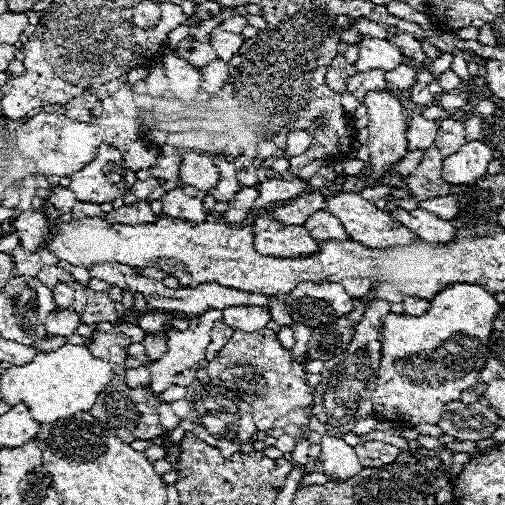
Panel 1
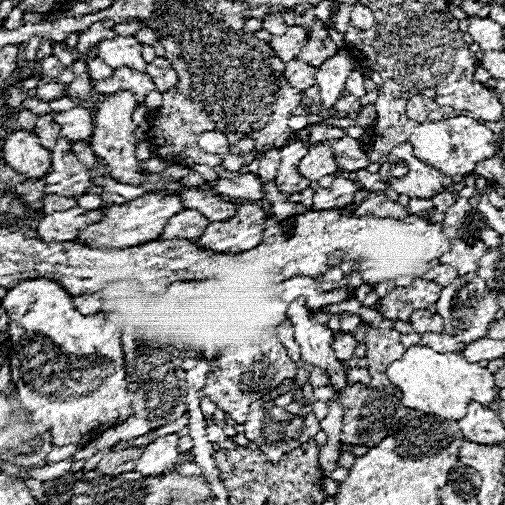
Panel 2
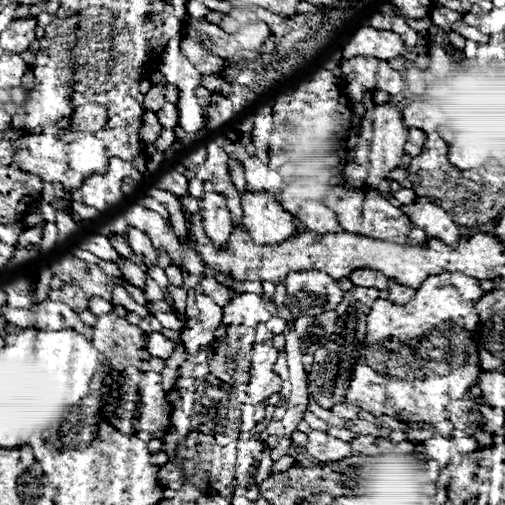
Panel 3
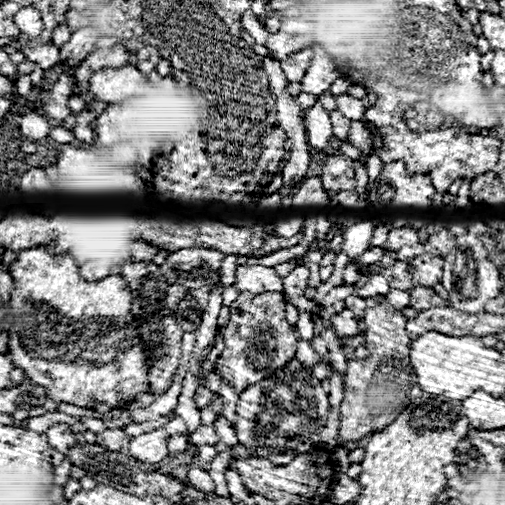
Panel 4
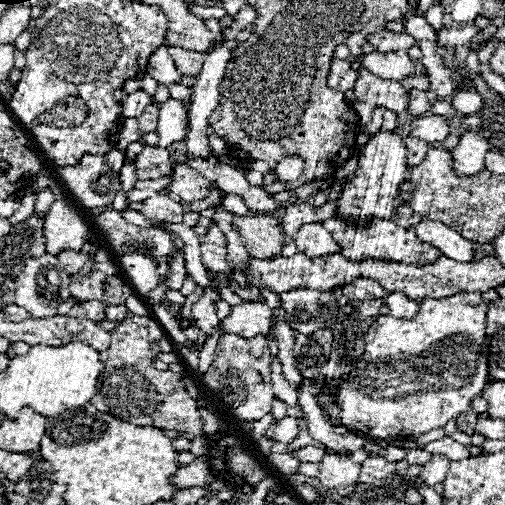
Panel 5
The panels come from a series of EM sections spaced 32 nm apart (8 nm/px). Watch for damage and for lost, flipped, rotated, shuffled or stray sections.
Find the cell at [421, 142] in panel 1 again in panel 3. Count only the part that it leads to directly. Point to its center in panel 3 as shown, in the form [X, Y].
[420, 115]

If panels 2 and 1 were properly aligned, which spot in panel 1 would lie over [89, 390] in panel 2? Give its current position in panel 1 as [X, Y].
[410, 381]

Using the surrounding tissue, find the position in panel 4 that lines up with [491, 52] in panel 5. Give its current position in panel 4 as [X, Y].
[5, 72]

